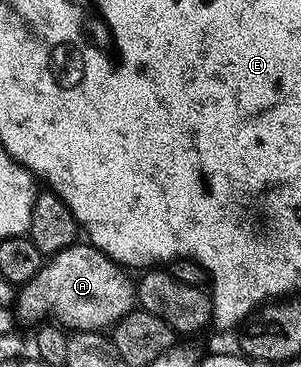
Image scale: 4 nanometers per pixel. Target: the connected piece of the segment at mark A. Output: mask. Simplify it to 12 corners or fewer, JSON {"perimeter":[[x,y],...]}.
{"perimeter":[[95,245],[53,254],[16,313],[110,331],[136,308],[135,278]]}

